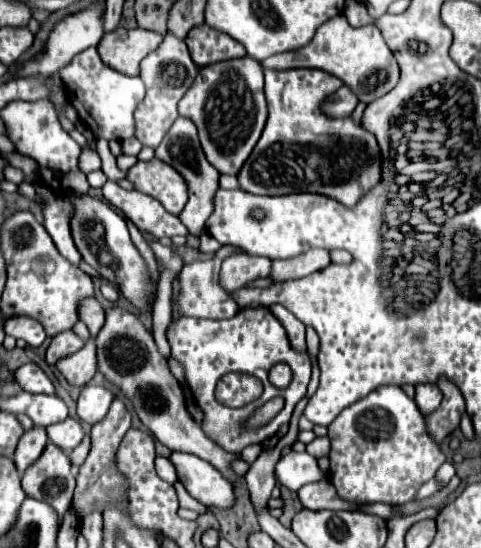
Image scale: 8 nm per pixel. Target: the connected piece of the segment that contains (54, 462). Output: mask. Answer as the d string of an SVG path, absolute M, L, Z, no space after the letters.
M47 443L37 465L23 473L23 489L29 497L53 505L59 517L63 517L65 509L71 505L75 489L75 469L69 455L57 445Z

